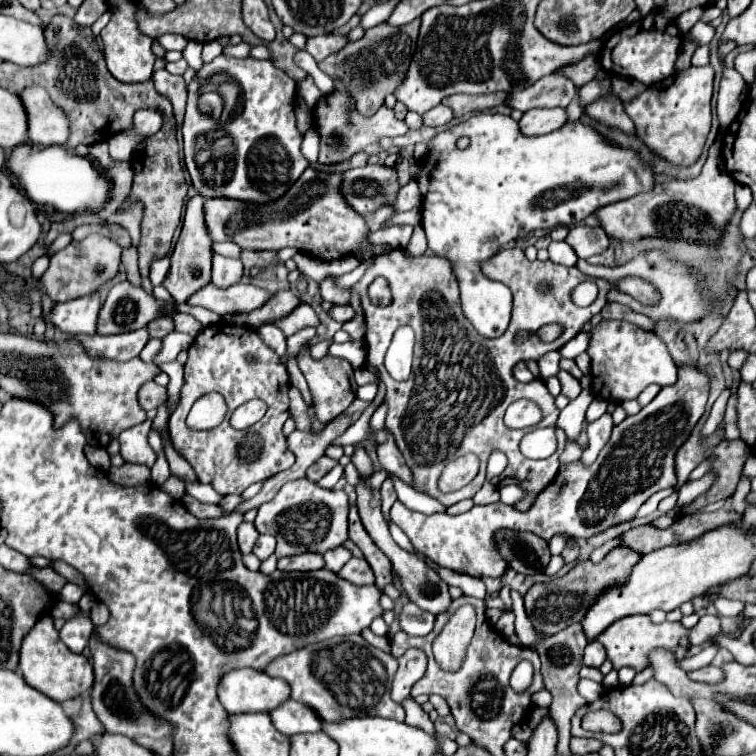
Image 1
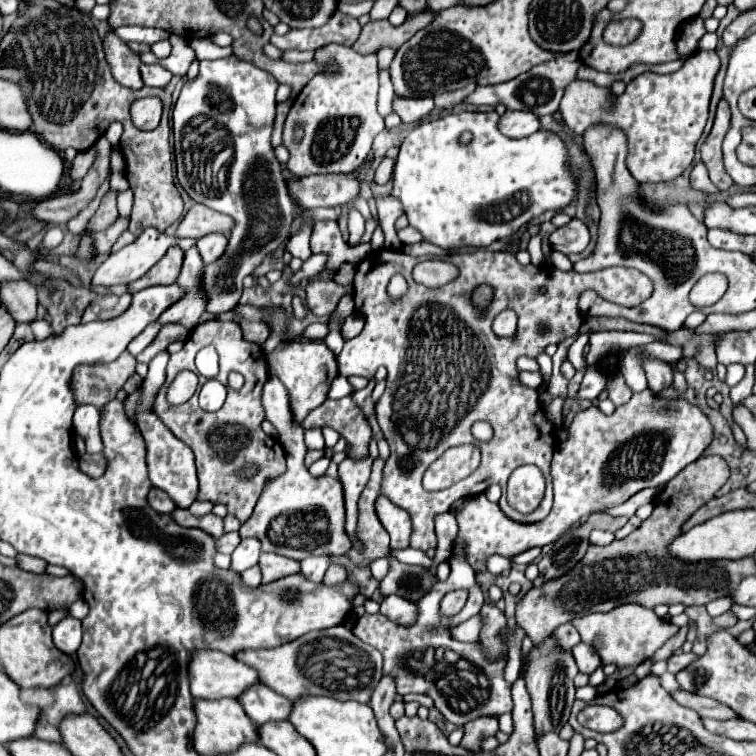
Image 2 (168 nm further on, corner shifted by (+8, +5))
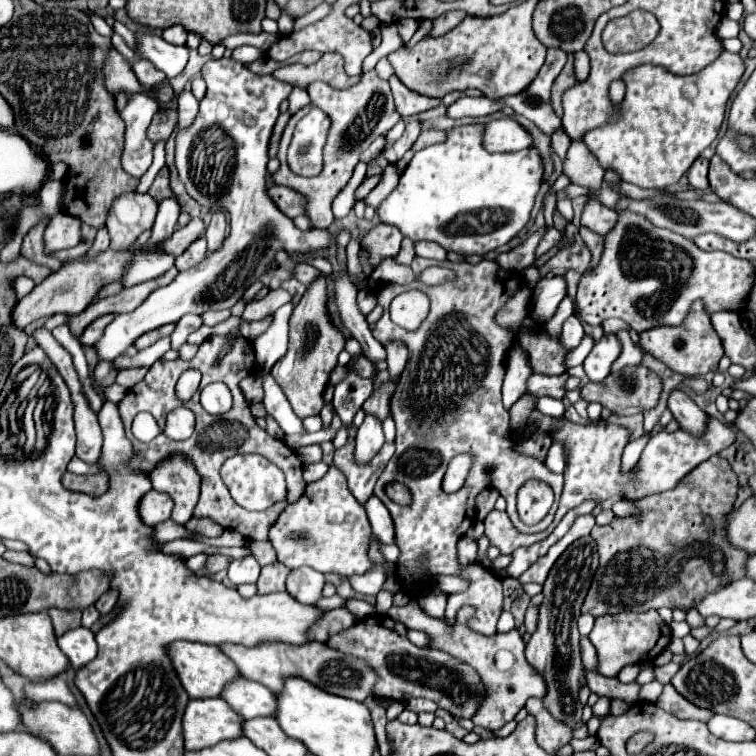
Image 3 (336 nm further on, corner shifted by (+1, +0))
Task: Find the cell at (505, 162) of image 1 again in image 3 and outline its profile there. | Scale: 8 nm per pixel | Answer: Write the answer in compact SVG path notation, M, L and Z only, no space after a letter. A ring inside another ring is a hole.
M461 125L445 131L445 141L417 151L399 177L397 187L379 205L383 223L395 225L411 241L435 241L447 251L461 255L483 255L501 245L507 245L531 219L535 197L543 183L543 157L535 147L519 153L489 153L483 147L485 125Z

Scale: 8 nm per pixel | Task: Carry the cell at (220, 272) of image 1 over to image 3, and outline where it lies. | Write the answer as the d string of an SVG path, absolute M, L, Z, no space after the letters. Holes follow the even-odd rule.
M217 211L205 231L205 239L207 239L207 251L219 251L223 247L223 239L225 239L225 229L227 229L227 219L223 211Z

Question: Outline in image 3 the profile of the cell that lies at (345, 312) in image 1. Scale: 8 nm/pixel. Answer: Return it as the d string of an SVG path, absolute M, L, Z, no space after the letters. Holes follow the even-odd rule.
M299 263L299 265L295 267L295 275L293 275L293 277L297 277L301 283L313 283L319 275L321 275L319 269L315 269L315 267L307 265L307 263Z

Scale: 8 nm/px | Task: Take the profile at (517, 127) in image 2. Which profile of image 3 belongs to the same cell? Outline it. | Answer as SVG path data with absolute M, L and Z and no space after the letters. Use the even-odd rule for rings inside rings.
M501 117L485 125L483 145L487 151L521 151L533 145L533 137L515 119Z

